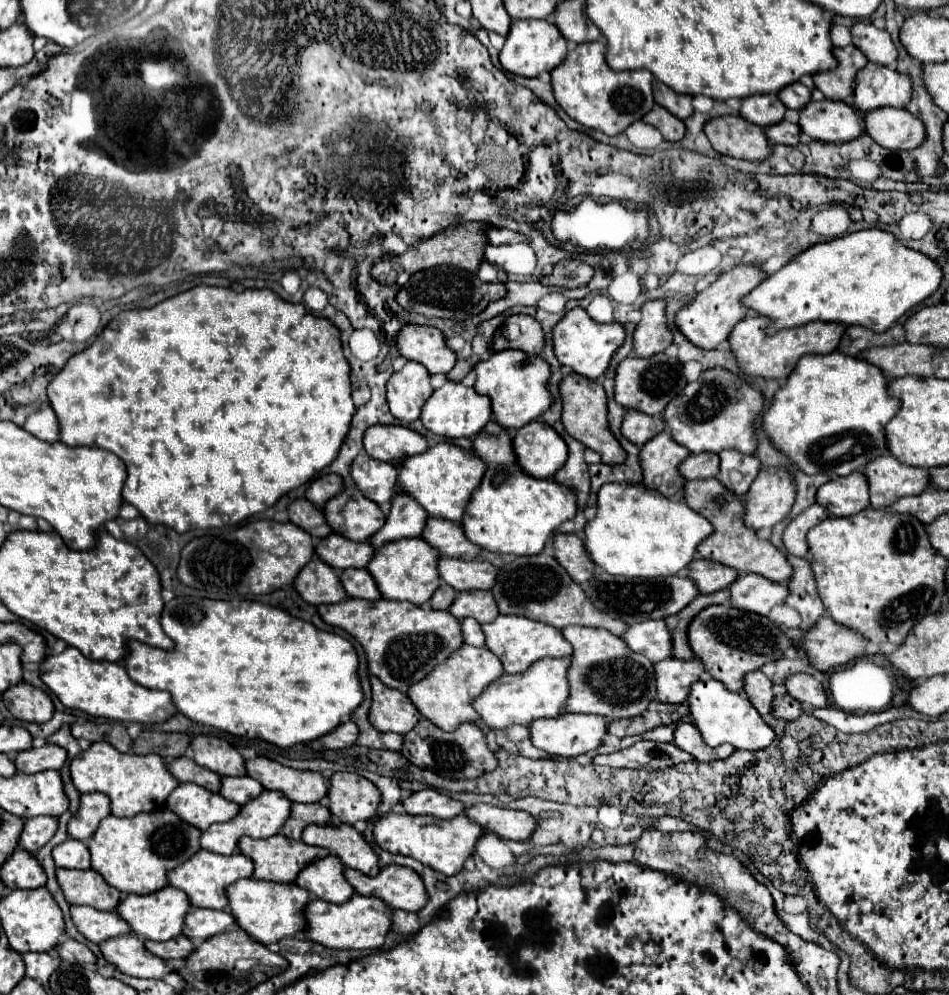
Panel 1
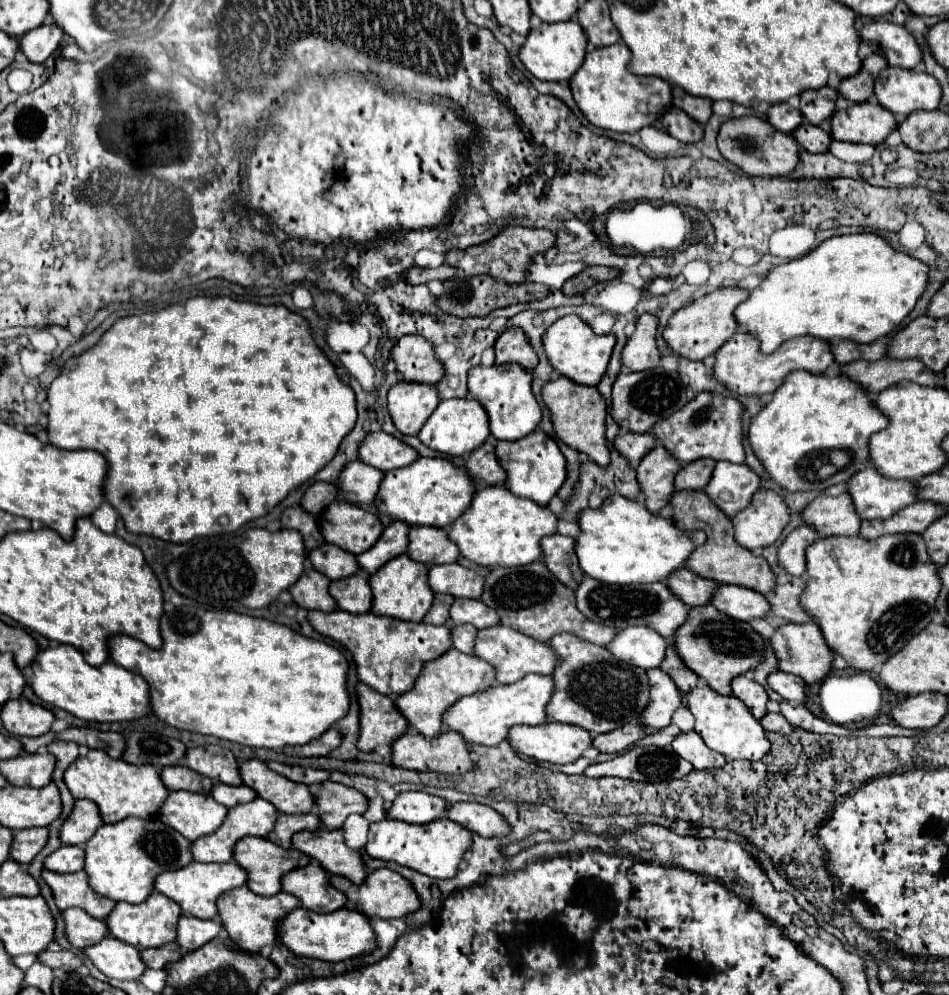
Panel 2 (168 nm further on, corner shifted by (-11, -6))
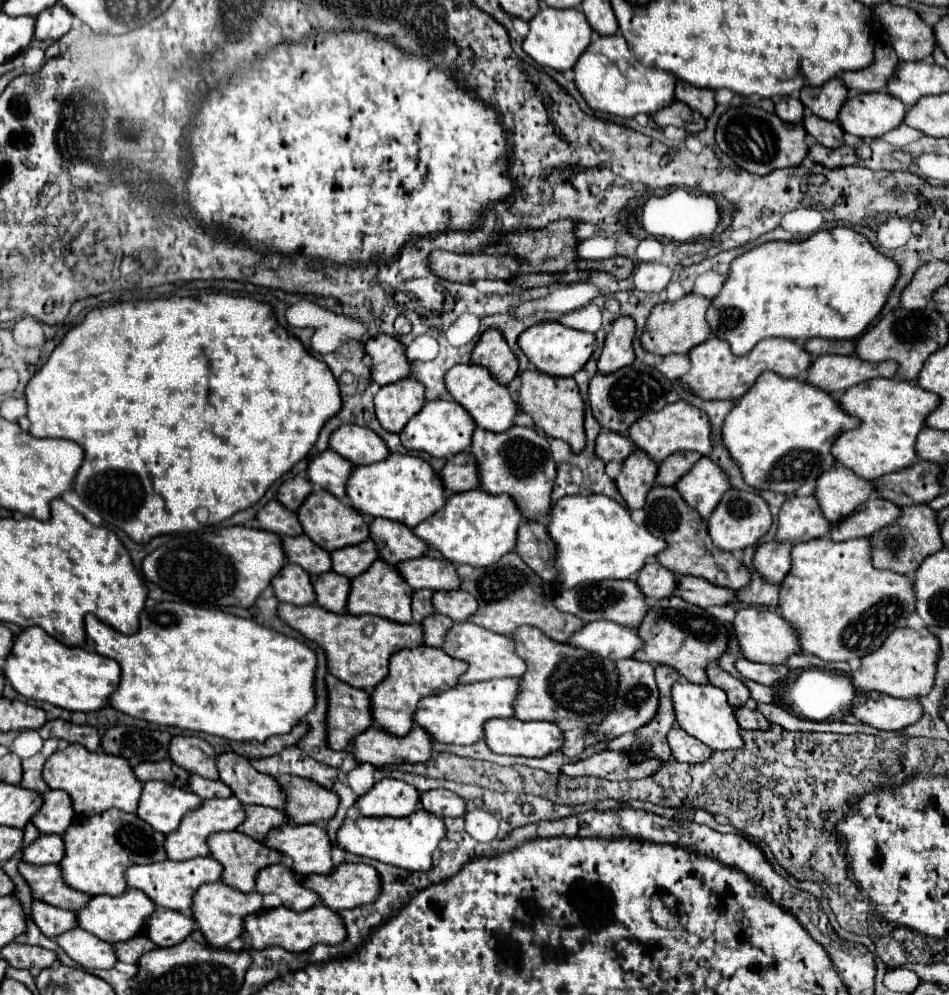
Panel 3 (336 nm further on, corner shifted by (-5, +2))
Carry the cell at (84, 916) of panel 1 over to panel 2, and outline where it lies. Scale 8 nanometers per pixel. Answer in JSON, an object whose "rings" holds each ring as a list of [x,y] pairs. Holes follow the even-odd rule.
{"rings":[[[64,909],[64,935],[76,949],[90,947],[92,943],[98,943],[106,935],[106,923],[100,919],[92,919],[86,911],[80,909]]]}

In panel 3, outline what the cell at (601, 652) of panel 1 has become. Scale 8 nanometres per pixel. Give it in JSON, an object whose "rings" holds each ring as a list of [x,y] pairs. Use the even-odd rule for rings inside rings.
{"rings":[[[532,625],[518,627],[512,639],[516,641],[516,653],[528,665],[528,671],[522,675],[522,691],[514,701],[518,719],[576,719],[586,725],[598,725],[614,709],[618,693],[618,669],[614,661],[590,655],[590,651],[578,651],[578,647],[568,647],[568,643],[554,643],[554,639]]]}

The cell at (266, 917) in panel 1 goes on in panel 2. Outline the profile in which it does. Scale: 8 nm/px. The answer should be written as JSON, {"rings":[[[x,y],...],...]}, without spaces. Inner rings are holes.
{"rings":[[[246,885],[238,889],[230,889],[216,899],[218,921],[228,933],[230,941],[234,941],[242,951],[250,951],[250,953],[256,953],[264,945],[278,943],[276,923],[282,919],[282,915],[292,911],[296,905],[300,905],[298,899],[294,899],[288,893],[276,893],[272,897],[262,897],[262,895],[252,895],[252,891],[248,891]]]}

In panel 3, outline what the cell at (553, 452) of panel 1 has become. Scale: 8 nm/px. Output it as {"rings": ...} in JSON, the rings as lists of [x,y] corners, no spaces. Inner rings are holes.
{"rings":[[[518,425],[510,427],[504,433],[476,429],[470,449],[472,449],[472,455],[476,457],[478,477],[482,481],[480,487],[484,491],[492,495],[498,495],[498,493],[512,495],[528,519],[534,519],[552,507],[550,493],[556,479],[556,463],[552,461],[550,445],[544,433],[534,431],[530,427],[518,427]]]}

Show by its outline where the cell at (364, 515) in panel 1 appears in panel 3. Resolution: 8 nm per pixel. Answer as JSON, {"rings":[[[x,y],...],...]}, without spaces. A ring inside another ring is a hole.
{"rings":[[[322,487],[312,489],[310,497],[298,509],[298,519],[300,519],[300,525],[302,525],[304,533],[316,545],[324,547],[326,551],[336,551],[336,549],[348,547],[348,545],[358,545],[358,543],[362,543],[362,541],[366,541],[370,537],[368,525],[362,519],[362,515],[356,509],[344,505],[340,499],[336,499],[328,491],[322,491]]]}

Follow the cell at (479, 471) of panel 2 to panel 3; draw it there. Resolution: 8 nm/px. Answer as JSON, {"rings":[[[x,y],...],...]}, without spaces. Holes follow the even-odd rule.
{"rings":[[[462,451],[462,453],[450,457],[440,475],[442,475],[444,487],[452,489],[456,493],[480,487],[478,465],[474,463],[474,455],[470,455],[470,451]]]}

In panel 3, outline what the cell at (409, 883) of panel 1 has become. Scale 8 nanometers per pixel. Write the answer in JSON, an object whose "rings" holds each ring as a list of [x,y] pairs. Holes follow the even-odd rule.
{"rings":[[[342,863],[328,875],[302,877],[302,885],[316,891],[322,903],[338,913],[374,903],[374,899],[378,899],[378,891],[382,891],[380,881],[378,871],[366,863]]]}

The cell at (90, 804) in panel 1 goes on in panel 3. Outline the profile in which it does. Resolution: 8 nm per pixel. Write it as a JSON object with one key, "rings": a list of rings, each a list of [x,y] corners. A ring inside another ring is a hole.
{"rings":[[[48,791],[42,797],[44,805],[34,815],[32,823],[40,829],[40,833],[66,833],[66,827],[70,827],[70,819],[76,817],[76,811],[70,803],[70,795],[66,795],[66,791]]]}

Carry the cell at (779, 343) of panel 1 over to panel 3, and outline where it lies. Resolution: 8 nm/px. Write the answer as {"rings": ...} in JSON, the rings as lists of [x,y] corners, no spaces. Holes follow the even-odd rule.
{"rings":[[[712,337],[690,351],[692,369],[680,379],[690,391],[702,399],[740,399],[764,371],[776,371],[782,377],[806,377],[812,355],[792,339],[764,339],[750,351],[750,355],[732,355],[730,345],[724,339]]]}

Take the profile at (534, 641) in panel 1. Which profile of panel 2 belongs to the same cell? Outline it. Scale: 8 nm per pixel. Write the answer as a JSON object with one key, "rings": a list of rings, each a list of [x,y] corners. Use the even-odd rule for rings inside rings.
{"rings":[[[504,625],[480,629],[474,639],[474,655],[494,667],[496,683],[500,683],[500,685],[516,683],[518,679],[526,677],[528,673],[550,675],[552,667],[556,665],[556,657],[552,655],[552,651],[548,651],[546,643],[540,643],[540,641],[536,641],[528,635],[522,635],[518,631],[512,631],[510,627],[504,627]]]}

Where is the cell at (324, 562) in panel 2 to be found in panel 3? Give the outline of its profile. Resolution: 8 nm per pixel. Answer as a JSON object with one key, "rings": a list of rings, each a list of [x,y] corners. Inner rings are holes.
{"rings":[[[308,535],[286,537],[284,549],[286,549],[288,561],[300,565],[310,575],[322,575],[322,573],[328,573],[332,569],[330,553],[324,551],[322,547],[318,547]]]}

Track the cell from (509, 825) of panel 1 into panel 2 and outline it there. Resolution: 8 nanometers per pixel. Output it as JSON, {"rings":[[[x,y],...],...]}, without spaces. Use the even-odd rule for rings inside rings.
{"rings":[[[462,801],[448,805],[446,811],[446,817],[450,821],[468,827],[468,831],[478,833],[482,837],[502,837],[508,833],[508,823],[504,821],[504,817],[486,805]]]}

